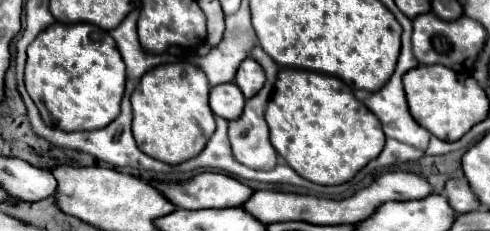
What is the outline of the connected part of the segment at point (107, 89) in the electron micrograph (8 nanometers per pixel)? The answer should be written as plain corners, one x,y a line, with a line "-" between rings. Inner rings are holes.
54,22
28,46
24,80
42,120
52,128
76,132
102,128
120,114
126,70
114,38
106,30
88,22

